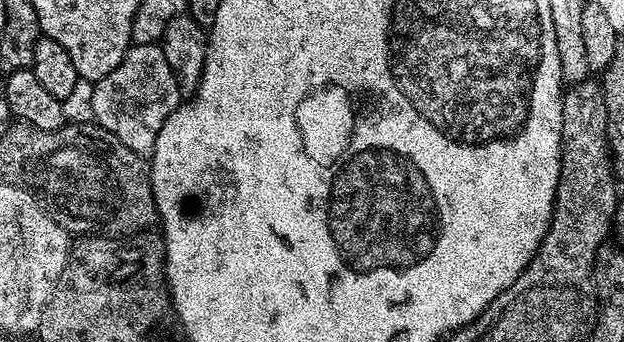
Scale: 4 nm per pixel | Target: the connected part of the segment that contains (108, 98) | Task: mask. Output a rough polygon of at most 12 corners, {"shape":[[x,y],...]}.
{"shape":[[132,45],[93,88],[93,119],[150,156],[181,105],[162,45]]}

